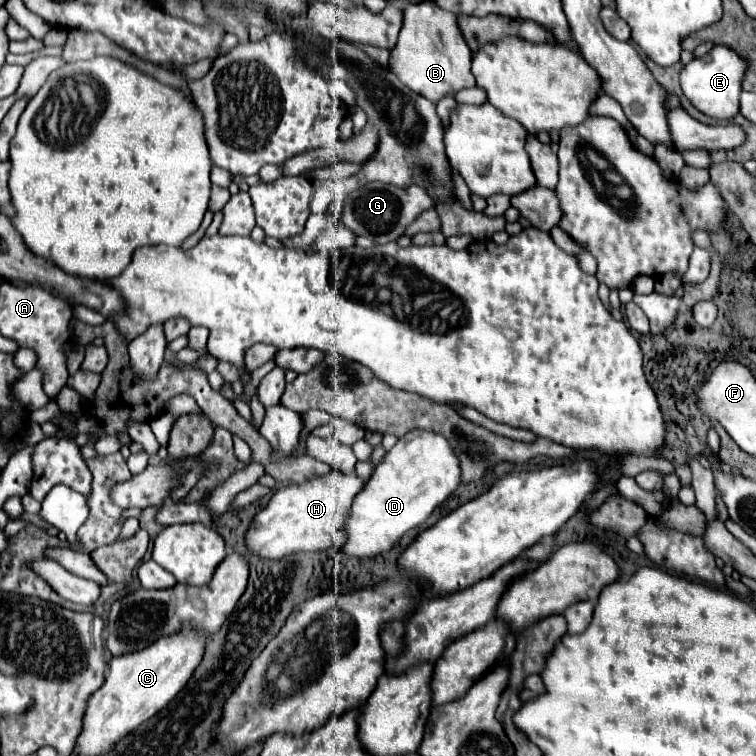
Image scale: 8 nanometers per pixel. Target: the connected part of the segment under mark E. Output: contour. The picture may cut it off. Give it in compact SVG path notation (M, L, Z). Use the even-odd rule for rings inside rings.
M714 45L706 55L690 61L680 73L680 87L684 95L698 107L702 113L714 119L732 119L740 113L740 93L742 93L742 77L746 77L746 57L738 57L734 49L726 49L726 45Z

